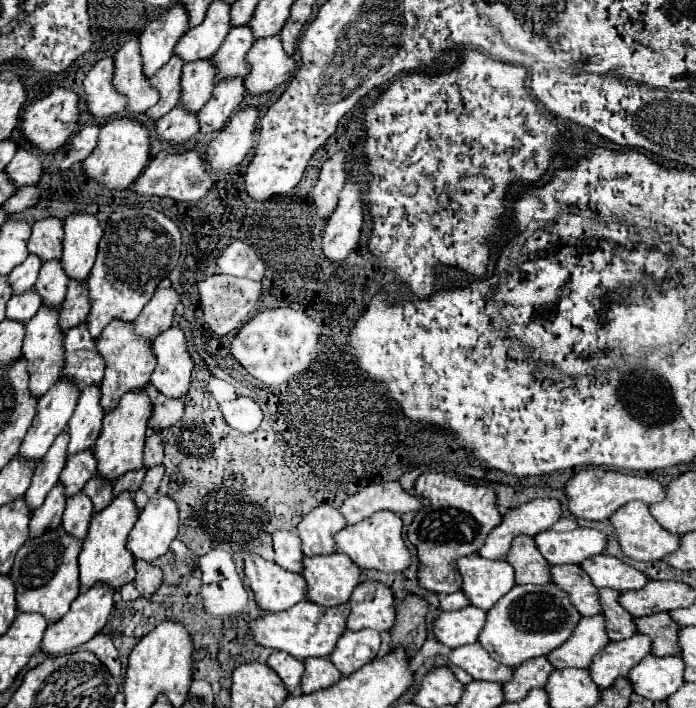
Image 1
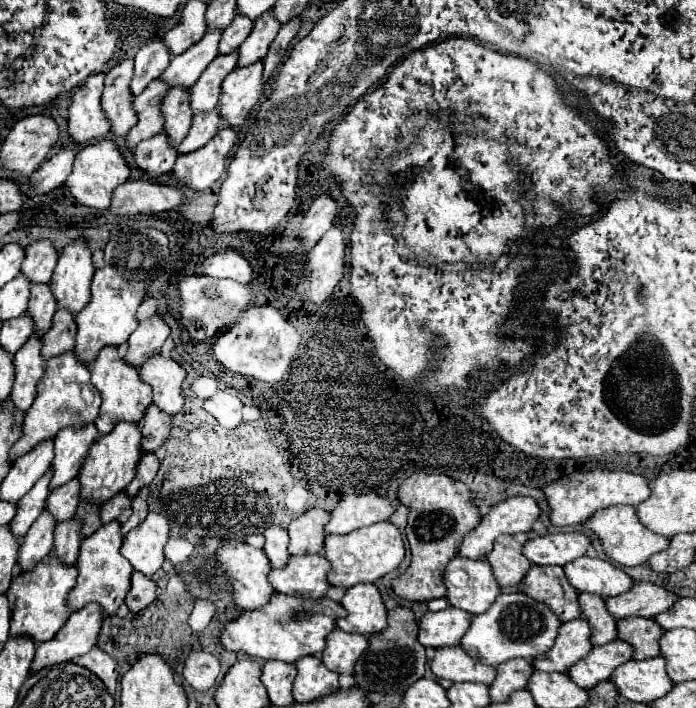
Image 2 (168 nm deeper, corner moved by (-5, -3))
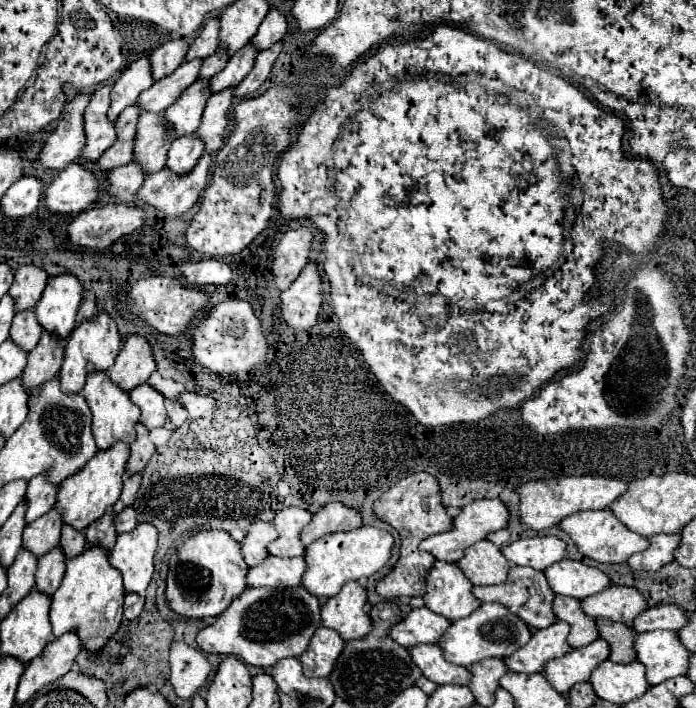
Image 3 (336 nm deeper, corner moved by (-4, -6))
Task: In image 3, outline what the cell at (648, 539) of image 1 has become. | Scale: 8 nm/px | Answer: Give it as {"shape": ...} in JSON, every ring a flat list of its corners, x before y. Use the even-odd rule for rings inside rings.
{"shape":[[611,509,573,513,567,519,563,519,559,523,559,527,571,535,571,539,577,543,577,547,583,555,587,555,595,561,601,561,601,563,625,563,633,553,645,551,645,547,649,547,649,539,641,537,639,533,621,525,619,519,611,513]]}

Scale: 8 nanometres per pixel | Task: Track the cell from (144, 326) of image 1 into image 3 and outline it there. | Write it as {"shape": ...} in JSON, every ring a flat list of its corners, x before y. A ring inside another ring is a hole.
{"shape":[[129,335,115,365,107,373,115,383,119,383,119,387,131,391,137,383,145,383,153,371,155,359,151,343,143,335]]}

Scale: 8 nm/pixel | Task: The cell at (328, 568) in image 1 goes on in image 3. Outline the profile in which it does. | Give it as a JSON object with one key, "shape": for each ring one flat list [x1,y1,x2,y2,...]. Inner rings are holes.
{"shape":[[271,557,261,567,249,569,249,587,299,587,305,573,305,559,293,557]]}

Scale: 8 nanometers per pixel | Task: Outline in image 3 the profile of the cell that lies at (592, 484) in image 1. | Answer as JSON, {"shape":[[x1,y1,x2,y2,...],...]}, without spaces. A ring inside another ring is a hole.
{"shape":[[581,475,581,477,557,477,549,481,529,481,523,487,519,487,521,495,521,523,529,529,541,531,559,525,565,517,585,511,585,509,607,509,613,501,617,501,625,491,629,489,627,481,621,479,609,479,609,477,593,477,593,475]]}

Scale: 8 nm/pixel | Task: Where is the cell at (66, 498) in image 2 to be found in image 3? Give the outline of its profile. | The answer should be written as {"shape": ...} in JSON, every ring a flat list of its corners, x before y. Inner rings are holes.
{"shape":[[53,507,43,517,31,521,25,527,23,547,29,547,33,553,37,553,41,557,45,551,49,551,51,547,55,547,59,543,61,527,63,527,63,517,61,517,59,509]]}

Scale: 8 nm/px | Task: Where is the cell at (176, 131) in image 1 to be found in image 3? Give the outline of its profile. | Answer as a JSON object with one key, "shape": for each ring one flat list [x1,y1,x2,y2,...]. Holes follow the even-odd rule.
{"shape":[[127,163,121,167,115,167,109,173,109,191,121,201,121,203,133,203,137,191,143,187,145,181,145,169,141,163]]}

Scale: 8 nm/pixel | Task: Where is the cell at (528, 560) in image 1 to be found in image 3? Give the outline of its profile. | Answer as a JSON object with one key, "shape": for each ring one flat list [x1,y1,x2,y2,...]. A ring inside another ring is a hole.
{"shape":[[491,541,475,543,465,551,465,557,457,563,475,585,505,583,505,577,511,567,511,563,503,557,501,547]]}

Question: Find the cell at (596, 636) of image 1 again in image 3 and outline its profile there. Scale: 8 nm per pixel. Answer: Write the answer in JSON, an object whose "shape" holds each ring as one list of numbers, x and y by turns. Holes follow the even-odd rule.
{"shape":[[561,621,553,623,553,627,539,629,533,633,533,639,525,645,525,649,505,659,505,663,515,673,539,673,551,659,559,659,571,651,567,635,569,635,569,623]]}

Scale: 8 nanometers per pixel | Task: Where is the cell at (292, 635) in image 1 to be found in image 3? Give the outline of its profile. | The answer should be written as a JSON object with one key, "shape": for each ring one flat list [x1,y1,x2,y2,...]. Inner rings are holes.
{"shape":[[305,587,293,589,251,589,233,599,229,611,223,611,215,623,197,635,205,653,235,655,249,665,269,669,285,657,299,657,307,651,313,633,321,627,321,603]]}

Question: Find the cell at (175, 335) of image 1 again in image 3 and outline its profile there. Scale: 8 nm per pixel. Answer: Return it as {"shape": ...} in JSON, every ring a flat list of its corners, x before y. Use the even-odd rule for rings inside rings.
{"shape":[[141,383,135,389,129,391,129,399,137,403,141,409,141,423,147,429,155,429,167,423,167,407,165,407,165,395,161,395,157,389,153,389,149,383]]}

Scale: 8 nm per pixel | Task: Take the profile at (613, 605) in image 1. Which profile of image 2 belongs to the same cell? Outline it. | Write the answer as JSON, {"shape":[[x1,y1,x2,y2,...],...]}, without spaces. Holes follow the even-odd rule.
{"shape":[[580,594,578,606,582,608,582,618,586,618,586,622,590,624,590,630,592,630,590,642,594,646,608,644,618,638,616,620,608,614,604,598,594,596,594,594]]}

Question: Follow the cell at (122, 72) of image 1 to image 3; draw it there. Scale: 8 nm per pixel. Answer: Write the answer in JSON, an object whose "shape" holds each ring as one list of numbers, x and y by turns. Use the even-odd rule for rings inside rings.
{"shape":[[101,83,93,93,89,107,85,109,87,145,81,155,83,161,97,161,117,141,115,123,111,123,107,117,107,111,111,107,109,99,111,89,113,89,111,83]]}

